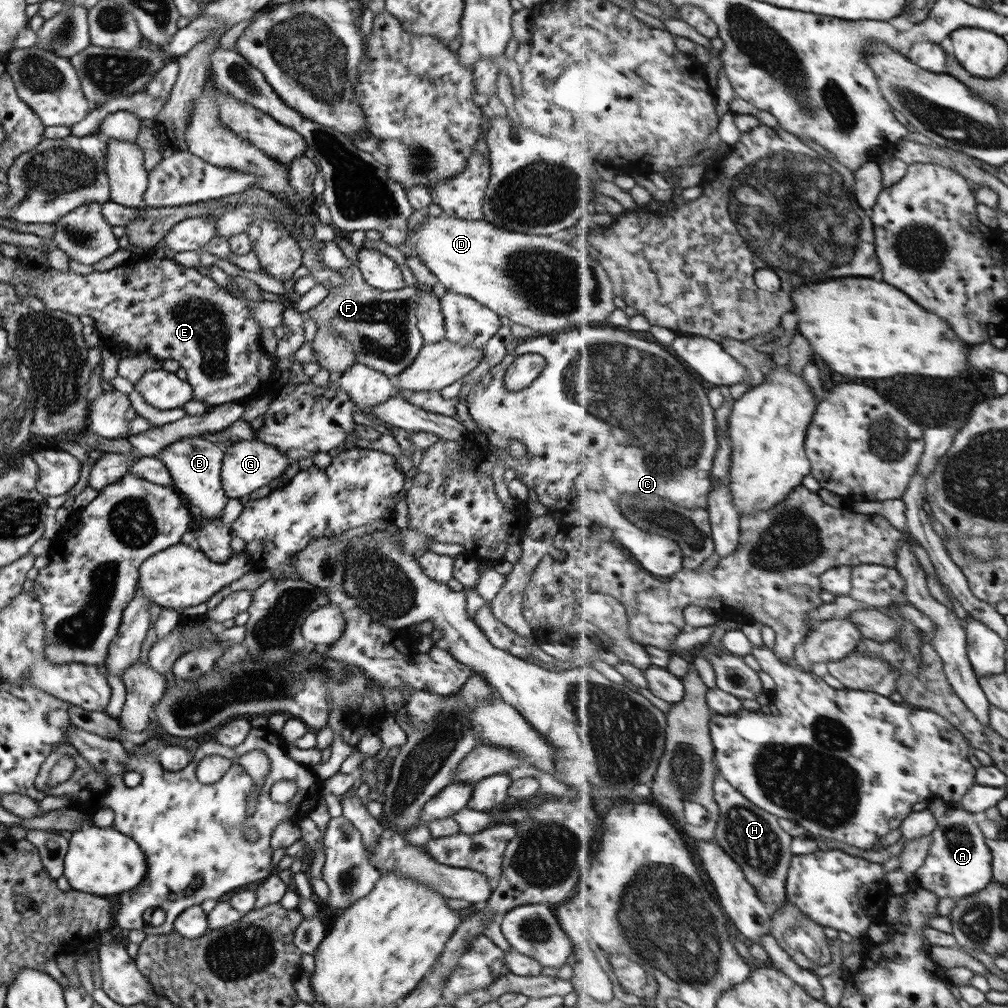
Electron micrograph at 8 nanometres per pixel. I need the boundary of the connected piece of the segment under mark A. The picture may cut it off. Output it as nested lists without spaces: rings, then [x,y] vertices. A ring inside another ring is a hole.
[[[956,805],[953,814],[938,819],[938,827],[931,834],[933,842],[925,864],[914,876],[921,886],[935,891],[940,898],[955,898],[957,901],[963,896],[981,892],[994,880],[994,854],[978,823],[980,817]]]

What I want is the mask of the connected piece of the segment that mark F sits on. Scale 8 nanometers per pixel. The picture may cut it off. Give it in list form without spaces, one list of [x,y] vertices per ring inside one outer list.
[[[355,265],[339,271],[344,284],[329,290],[325,298],[304,313],[316,327],[326,324],[351,344],[354,362],[364,364],[394,379],[413,362],[422,347],[416,328],[415,301],[420,286],[410,285],[399,290],[382,291],[365,284]]]

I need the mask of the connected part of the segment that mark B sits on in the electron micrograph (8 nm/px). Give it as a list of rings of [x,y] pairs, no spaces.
[[[197,436],[172,442],[157,455],[169,472],[171,486],[183,497],[188,506],[197,507],[200,515],[209,520],[220,518],[223,506],[228,500],[228,496],[223,492],[220,477],[223,453],[223,447]]]

